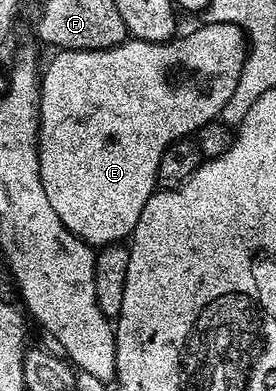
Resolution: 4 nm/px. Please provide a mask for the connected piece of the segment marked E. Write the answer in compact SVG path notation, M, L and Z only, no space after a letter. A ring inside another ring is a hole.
M203 23L200 29L192 33L176 36L170 41L136 41L128 39L108 49L60 49L55 58L42 70L39 82L39 170L41 181L45 187L45 195L49 195L49 203L67 227L81 240L92 247L114 245L130 238L135 229L137 219L141 219L141 211L145 211L145 203L157 191L159 180L157 171L161 167L161 159L165 151L174 141L182 141L198 134L201 127L216 120L222 114L225 103L237 91L237 83L241 79L241 67L247 58L249 42L242 29L233 23Z

